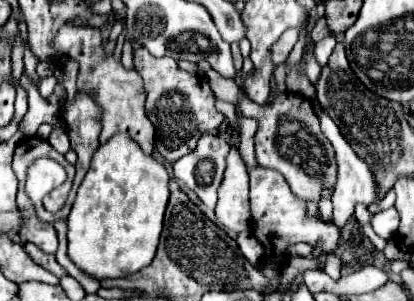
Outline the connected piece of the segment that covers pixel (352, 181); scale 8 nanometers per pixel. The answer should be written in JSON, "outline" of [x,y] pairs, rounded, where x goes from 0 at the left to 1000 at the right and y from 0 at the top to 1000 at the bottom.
{"outline":[[[766,365],[766,385],[775,405],[775,432],[790,452],[790,465],[800,472],[800,485],[809,498],[809,525],[814,525],[814,611],[809,611],[809,638],[804,638],[804,744],[814,757],[829,757],[838,744],[838,731],[853,718],[862,678],[896,678],[906,664],[906,591],[896,585],[896,558],[886,558],[886,545],[877,545],[877,532],[867,532],[867,518],[857,518],[853,492],[824,452],[824,439],[819,439],[814,412],[800,399],[800,385],[790,385],[790,372],[780,372],[780,365]]]}

